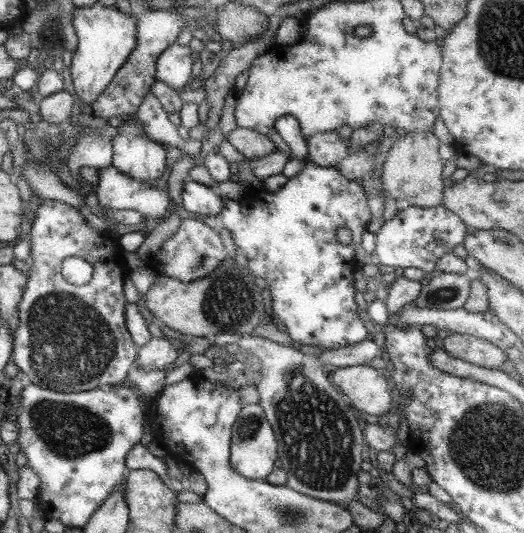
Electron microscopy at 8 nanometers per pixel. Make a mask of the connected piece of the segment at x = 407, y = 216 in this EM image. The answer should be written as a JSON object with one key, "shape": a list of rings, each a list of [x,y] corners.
{"shape":[[[442,204],[426,209],[410,206],[398,210],[395,216],[384,222],[376,234],[374,254],[381,265],[395,269],[419,268],[429,274],[435,270],[437,260],[464,244],[465,236],[468,236],[466,224]]]}

